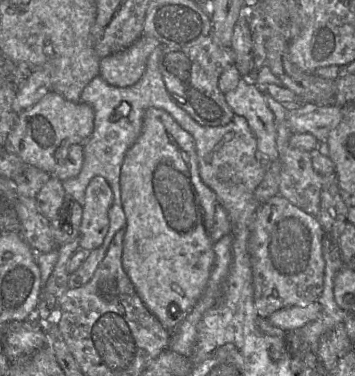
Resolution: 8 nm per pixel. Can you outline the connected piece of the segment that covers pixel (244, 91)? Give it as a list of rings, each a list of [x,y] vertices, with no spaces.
[[[241,78],[234,90],[225,93],[225,99],[233,113],[245,118],[248,122],[257,141],[257,150],[273,163],[278,159],[275,116],[268,107],[263,92],[253,83],[247,78]]]

